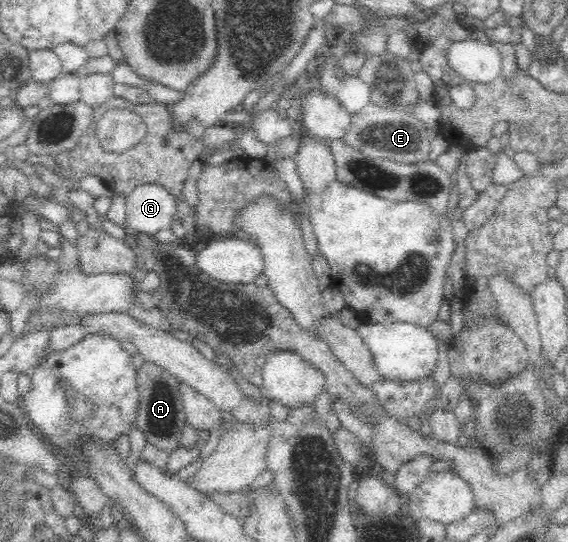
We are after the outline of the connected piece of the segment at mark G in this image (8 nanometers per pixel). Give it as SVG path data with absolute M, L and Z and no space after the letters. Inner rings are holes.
M142 184L138 186L130 197L126 197L126 226L134 232L154 235L159 231L171 228L176 221L177 207L174 196L160 186L160 184Z

